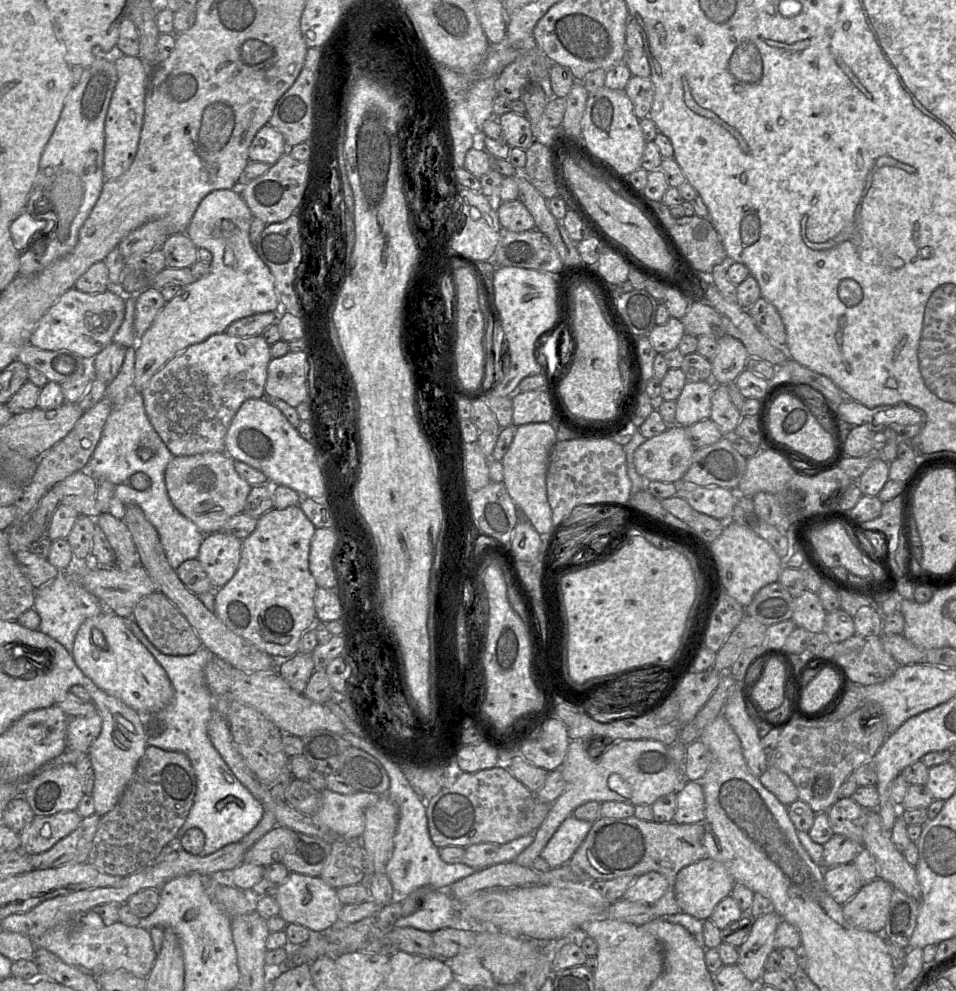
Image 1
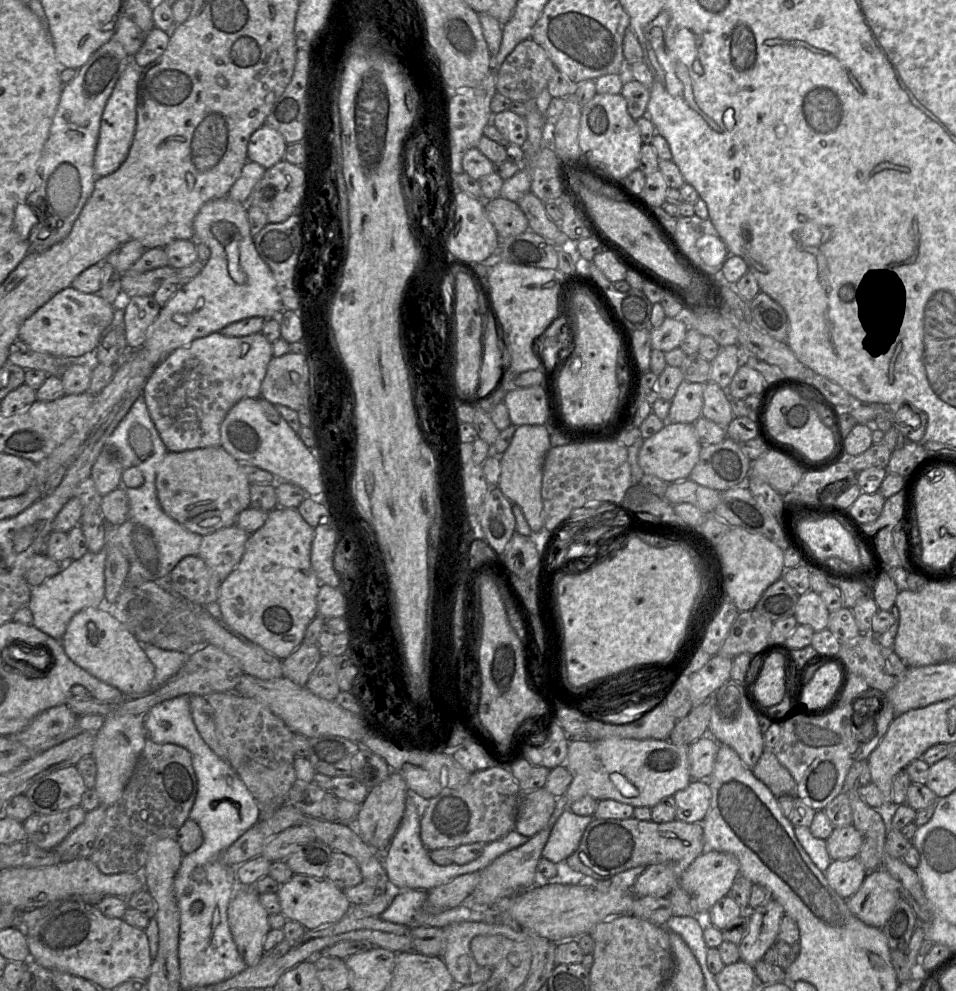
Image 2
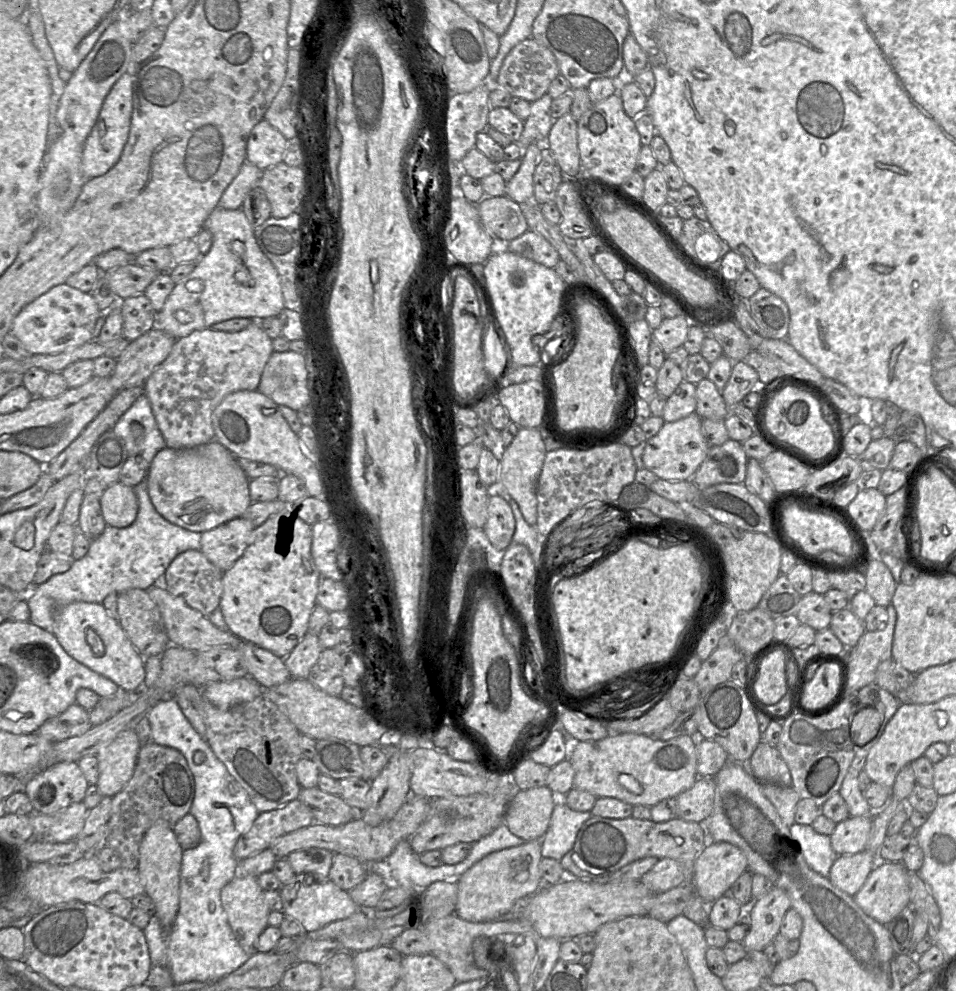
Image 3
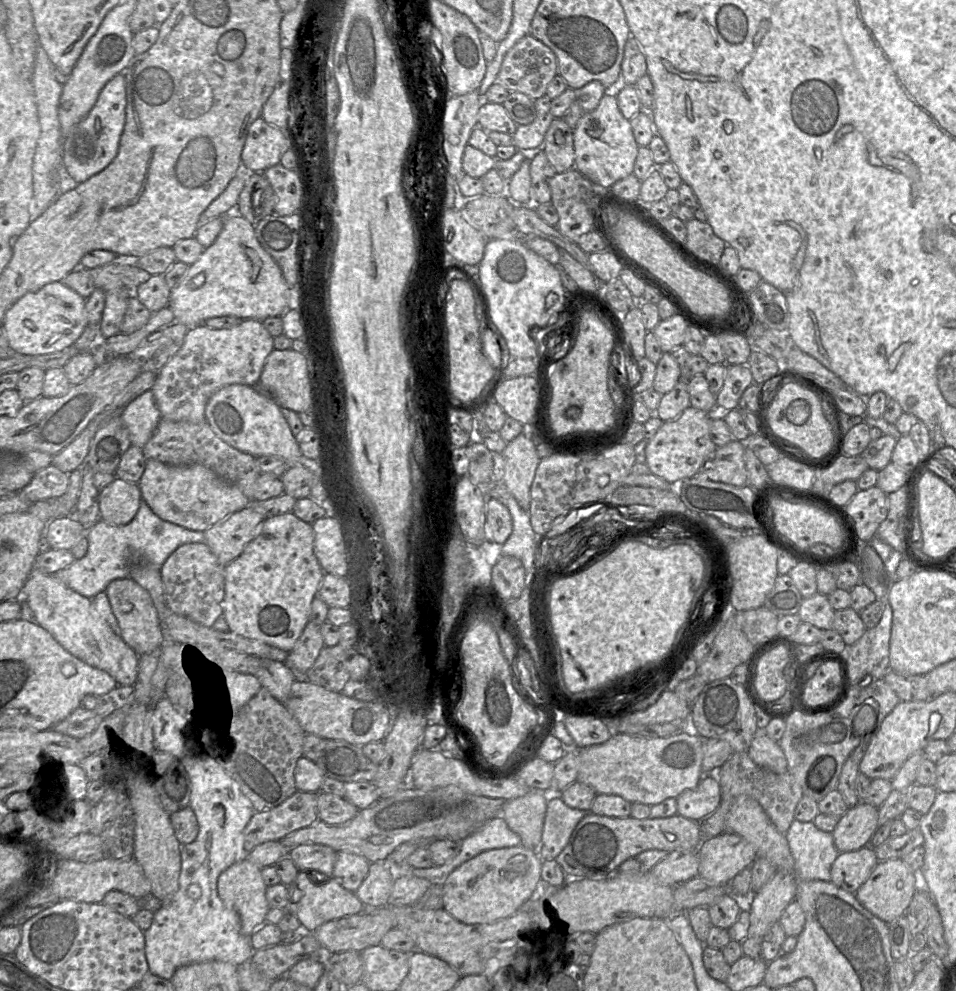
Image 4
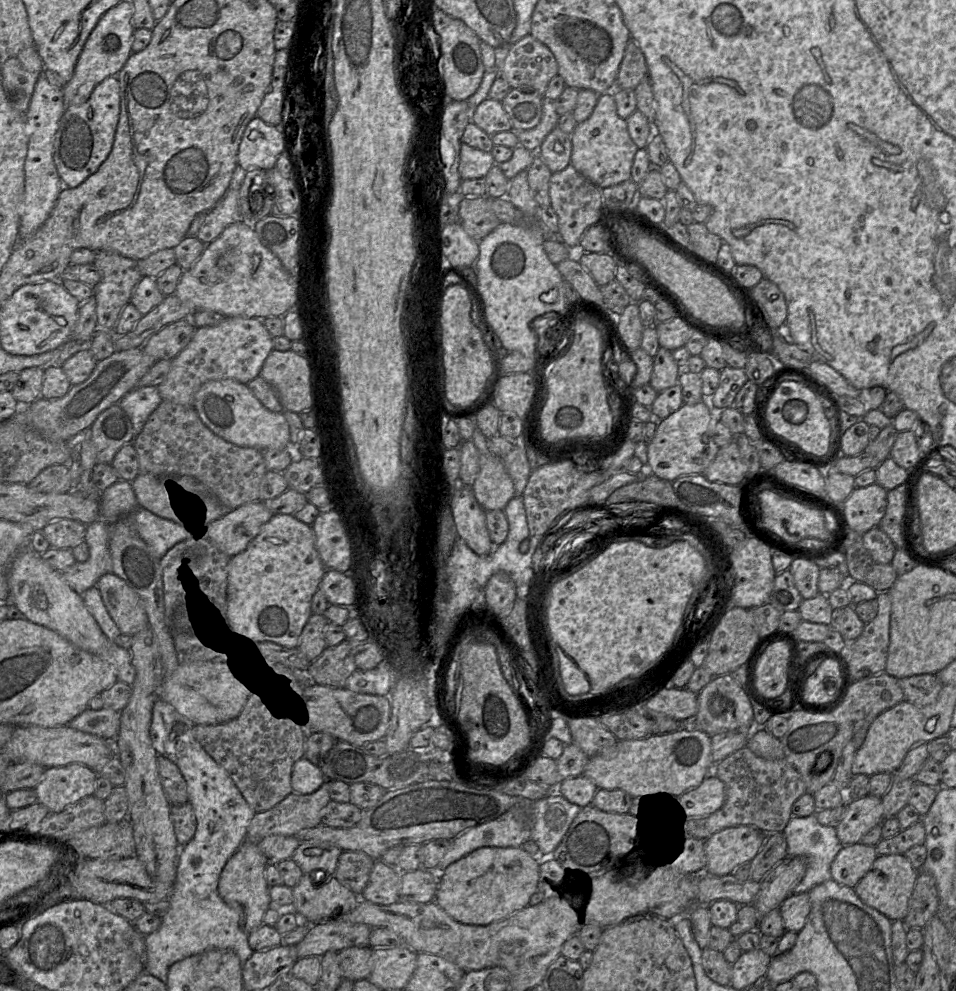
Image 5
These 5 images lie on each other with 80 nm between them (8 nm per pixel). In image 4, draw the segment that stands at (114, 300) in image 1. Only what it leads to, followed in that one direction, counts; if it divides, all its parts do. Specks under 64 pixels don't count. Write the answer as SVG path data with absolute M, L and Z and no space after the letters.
M61 281L25 294L6 311L2 321L9 348L21 355L44 355L72 346L88 325L85 302Z

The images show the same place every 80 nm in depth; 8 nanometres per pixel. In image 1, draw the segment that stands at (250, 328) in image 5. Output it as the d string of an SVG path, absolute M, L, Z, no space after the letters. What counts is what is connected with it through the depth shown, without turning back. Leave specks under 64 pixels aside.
M222 332L190 345L169 360L141 391L146 414L167 448L174 456L190 456L207 452L225 452L225 437L233 417L244 401L265 397L270 345L262 335L230 336Z

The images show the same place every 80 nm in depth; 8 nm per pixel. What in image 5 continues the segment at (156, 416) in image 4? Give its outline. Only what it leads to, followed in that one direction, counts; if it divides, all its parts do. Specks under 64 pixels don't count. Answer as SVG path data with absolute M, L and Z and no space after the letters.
M137 386L121 399L119 404L132 422L134 439L162 400L157 386Z

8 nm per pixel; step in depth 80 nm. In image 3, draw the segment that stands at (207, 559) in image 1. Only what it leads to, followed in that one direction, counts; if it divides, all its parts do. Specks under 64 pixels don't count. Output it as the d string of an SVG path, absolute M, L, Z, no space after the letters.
M236 517L201 533L200 551L224 572L242 556L255 528L255 525L245 517Z

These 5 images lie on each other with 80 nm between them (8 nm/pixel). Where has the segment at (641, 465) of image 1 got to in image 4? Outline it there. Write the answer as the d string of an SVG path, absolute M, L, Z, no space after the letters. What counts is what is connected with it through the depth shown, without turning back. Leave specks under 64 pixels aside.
M690 406L677 418L663 422L645 449L650 472L671 485L696 475L717 449L710 438L710 416L714 414L717 413L707 413Z

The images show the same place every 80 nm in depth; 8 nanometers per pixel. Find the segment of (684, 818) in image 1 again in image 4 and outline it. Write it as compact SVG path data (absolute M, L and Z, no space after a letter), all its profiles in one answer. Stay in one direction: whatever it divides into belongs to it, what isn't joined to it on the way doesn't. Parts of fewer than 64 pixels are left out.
M704 774L697 786L684 790L676 799L680 816L693 821L708 817L721 801L721 787L716 774Z

